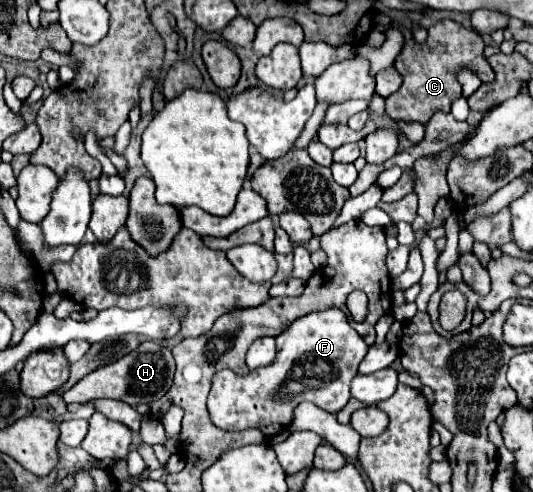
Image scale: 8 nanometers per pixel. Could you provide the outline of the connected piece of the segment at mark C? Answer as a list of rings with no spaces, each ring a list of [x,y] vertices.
[[[449,19],[435,23],[429,29],[429,37],[425,43],[415,43],[413,37],[405,37],[403,49],[397,55],[393,67],[401,73],[403,83],[399,91],[387,97],[387,113],[393,119],[401,121],[419,121],[427,123],[435,111],[451,111],[451,103],[461,97],[461,83],[457,81],[457,71],[467,67],[481,77],[483,83],[491,83],[495,79],[493,69],[485,63],[483,57],[483,39],[473,29],[465,29],[459,23]]]

